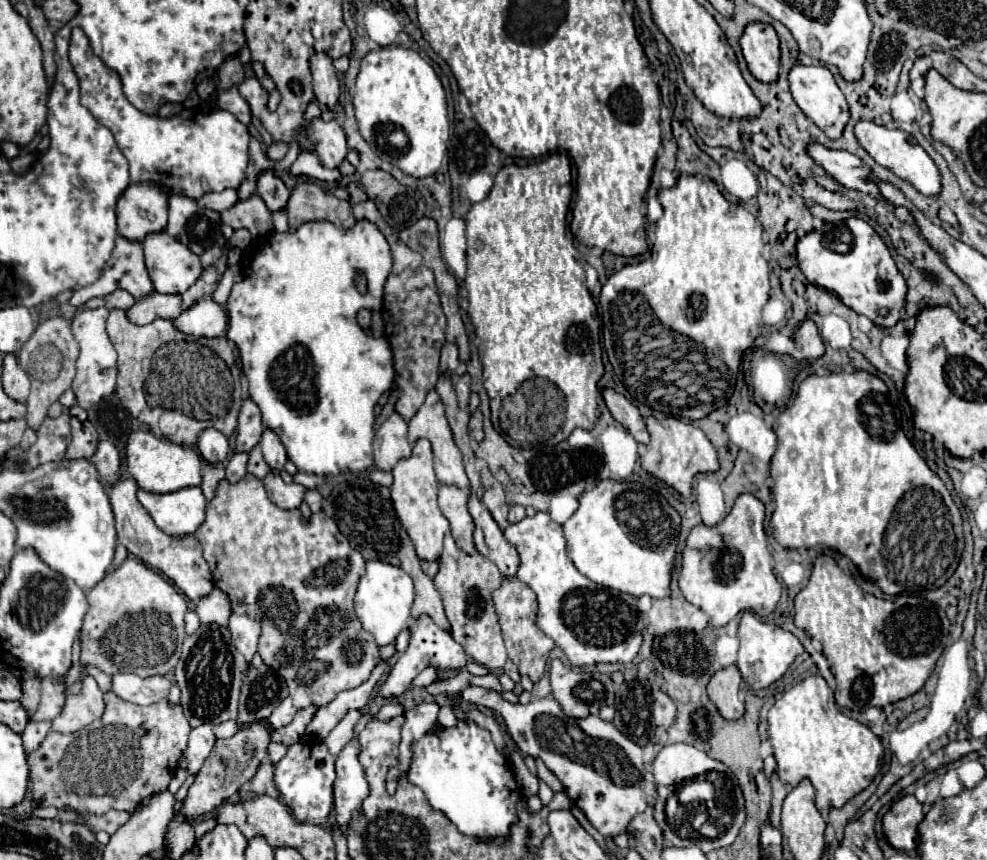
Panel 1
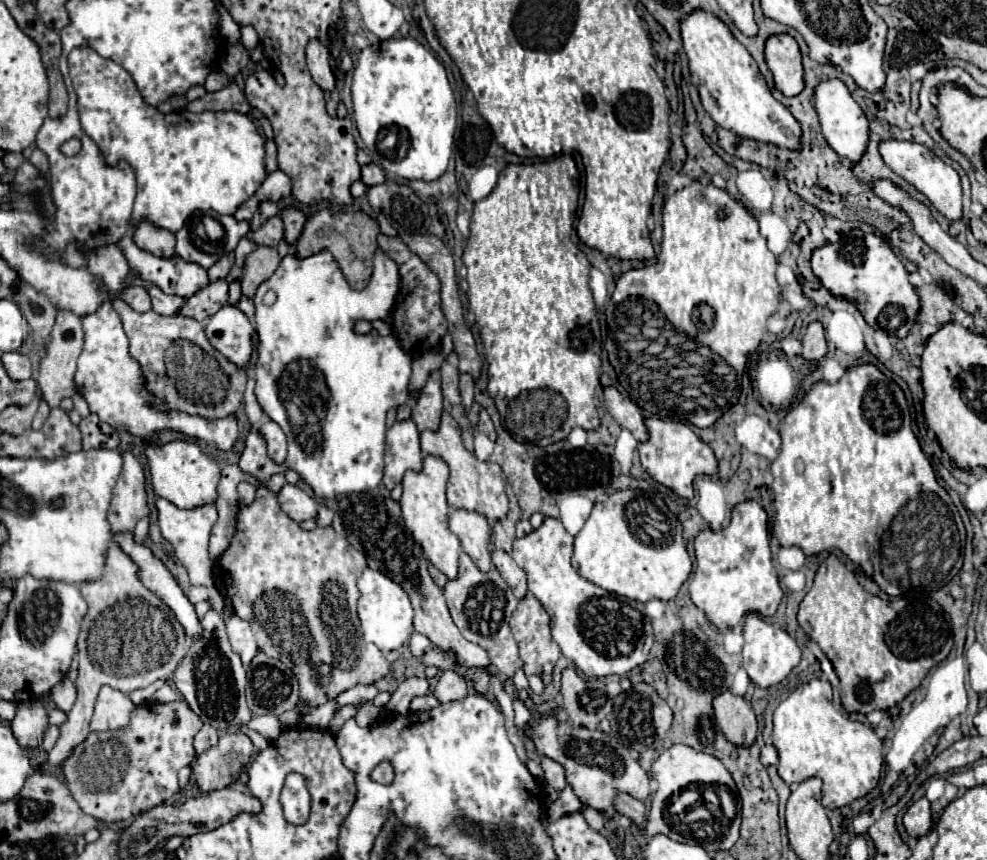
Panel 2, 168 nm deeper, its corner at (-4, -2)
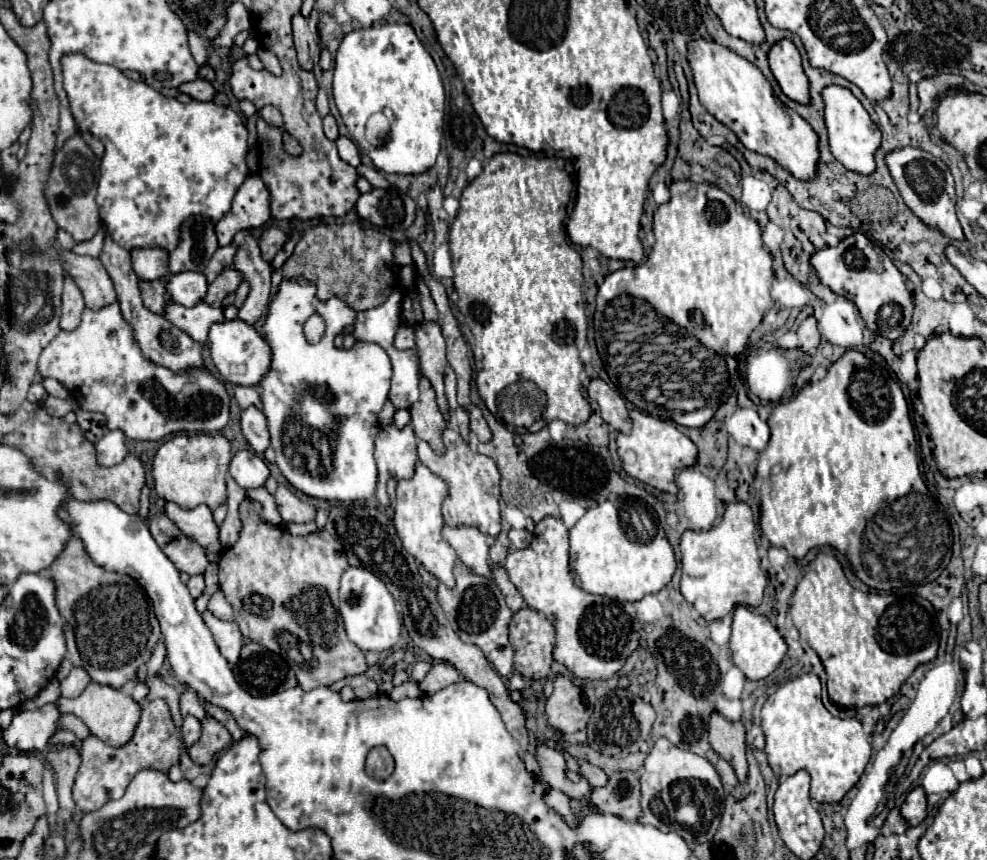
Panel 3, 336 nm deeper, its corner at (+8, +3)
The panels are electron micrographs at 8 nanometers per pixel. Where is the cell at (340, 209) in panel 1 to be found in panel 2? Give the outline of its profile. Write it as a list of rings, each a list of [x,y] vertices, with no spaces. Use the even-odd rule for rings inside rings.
[[[322,208],[316,214],[308,216],[304,230],[296,242],[296,256],[304,258],[304,254],[314,254],[316,250],[330,248],[340,264],[340,270],[344,272],[346,282],[354,290],[362,290],[372,274],[372,254],[378,248],[378,232],[380,230],[376,220],[364,212],[332,212],[330,208]]]

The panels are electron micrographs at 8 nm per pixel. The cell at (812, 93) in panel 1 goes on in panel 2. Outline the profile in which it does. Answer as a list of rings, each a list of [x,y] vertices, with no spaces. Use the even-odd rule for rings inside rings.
[[[830,78],[830,80],[820,82],[814,88],[814,108],[820,118],[822,136],[832,146],[832,150],[838,152],[840,156],[850,158],[852,162],[858,162],[860,154],[864,152],[864,146],[868,144],[868,120],[866,120],[864,110],[850,96],[846,84],[838,78]]]

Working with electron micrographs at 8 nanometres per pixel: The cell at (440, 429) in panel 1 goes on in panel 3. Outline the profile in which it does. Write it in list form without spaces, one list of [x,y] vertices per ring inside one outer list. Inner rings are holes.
[[[446,429],[444,431],[444,445],[446,453],[436,455],[426,441],[418,443],[418,457],[420,461],[440,479],[444,479],[450,487],[448,501],[444,501],[444,523],[448,527],[476,527],[484,535],[496,539],[502,531],[500,527],[500,473],[496,463],[480,453],[474,453],[468,443],[460,437],[460,433]]]

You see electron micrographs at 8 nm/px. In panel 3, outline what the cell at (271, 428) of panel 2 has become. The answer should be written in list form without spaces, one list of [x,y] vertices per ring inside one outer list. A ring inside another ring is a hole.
[[[254,405],[242,411],[240,417],[240,425],[242,425],[242,433],[248,439],[250,447],[262,455],[266,451],[266,447],[270,445],[270,435],[268,435],[268,425],[266,425],[266,415],[256,409]]]

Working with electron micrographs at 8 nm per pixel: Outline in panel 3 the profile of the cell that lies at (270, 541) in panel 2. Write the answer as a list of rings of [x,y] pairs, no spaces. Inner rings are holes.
[[[244,499],[244,503],[240,505],[240,519],[242,519],[242,531],[240,531],[240,539],[234,543],[234,547],[226,549],[226,553],[222,553],[220,561],[218,561],[218,585],[222,589],[222,593],[226,595],[228,603],[232,605],[234,609],[234,621],[238,623],[240,631],[244,637],[256,641],[258,645],[274,651],[274,653],[280,653],[282,657],[286,657],[288,665],[292,665],[292,669],[296,671],[296,677],[298,677],[298,685],[302,689],[316,689],[320,685],[332,685],[334,681],[338,679],[344,679],[344,677],[350,677],[350,675],[360,675],[368,669],[366,665],[366,659],[364,659],[364,653],[360,649],[356,649],[356,645],[352,645],[344,633],[344,623],[340,621],[340,613],[336,609],[338,605],[338,585],[340,585],[340,577],[342,573],[348,569],[348,561],[346,561],[346,555],[344,555],[344,549],[342,545],[332,539],[332,535],[328,531],[320,531],[320,533],[310,533],[310,535],[304,535],[304,537],[294,537],[290,535],[288,531],[280,529],[280,527],[272,527],[268,523],[262,523],[260,521],[260,505],[252,499]]]

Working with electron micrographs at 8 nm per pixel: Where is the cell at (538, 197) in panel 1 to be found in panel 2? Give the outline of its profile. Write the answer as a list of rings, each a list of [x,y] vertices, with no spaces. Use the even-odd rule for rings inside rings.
[[[560,155],[558,157],[553,157],[551,160],[538,162],[537,164],[508,164],[502,172],[500,172],[500,178],[498,178],[498,184],[496,184],[496,188],[484,198],[484,200],[480,200],[480,202],[476,202],[474,204],[474,212],[472,212],[472,224],[470,224],[470,238],[468,238],[468,242],[466,242],[466,248],[464,248],[464,256],[462,256],[462,260],[464,260],[464,264],[466,264],[466,268],[468,268],[468,276],[466,276],[466,280],[468,280],[468,300],[470,300],[470,308],[472,308],[472,312],[476,314],[476,324],[478,324],[478,328],[480,328],[480,336],[482,336],[482,342],[486,342],[486,354],[484,354],[484,358],[486,358],[486,362],[488,362],[488,394],[490,394],[490,398],[496,402],[496,408],[498,408],[498,412],[500,414],[504,414],[506,416],[506,412],[508,412],[508,418],[504,418],[504,424],[506,424],[506,430],[516,438],[516,440],[520,440],[520,442],[536,442],[536,444],[540,447],[546,447],[550,444],[558,442],[567,437],[568,432],[572,430],[572,428],[576,428],[576,426],[580,426],[580,428],[584,428],[584,430],[596,430],[598,426],[600,426],[600,418],[598,418],[598,408],[596,408],[596,400],[594,400],[594,396],[596,396],[596,386],[598,386],[598,378],[600,378],[600,324],[598,324],[598,316],[596,316],[596,308],[594,308],[594,298],[592,298],[592,290],[590,290],[590,286],[588,286],[588,280],[590,280],[590,276],[588,276],[588,272],[590,272],[590,262],[588,262],[588,258],[586,258],[586,254],[572,242],[572,230],[574,230],[574,218],[576,218],[576,208],[578,208],[578,194],[580,192],[580,188],[578,185],[578,176],[579,172],[576,166],[574,159],[567,155]],[[542,388],[542,390],[540,390]],[[524,390],[532,390],[532,394],[520,394],[520,392],[524,392]],[[558,392],[558,394],[556,394]],[[520,394],[520,398],[516,398]],[[560,394],[564,396],[564,398],[560,398]],[[516,398],[516,402],[510,402],[510,400],[514,400]],[[564,400],[566,400],[566,404],[568,406],[564,406]],[[564,414],[568,414],[568,418],[566,418],[566,422],[564,422]],[[560,422],[564,422],[560,427]],[[550,430],[557,430],[551,437],[548,436],[548,432]],[[542,438],[542,439],[540,439]],[[538,440],[538,441],[536,441]]]

